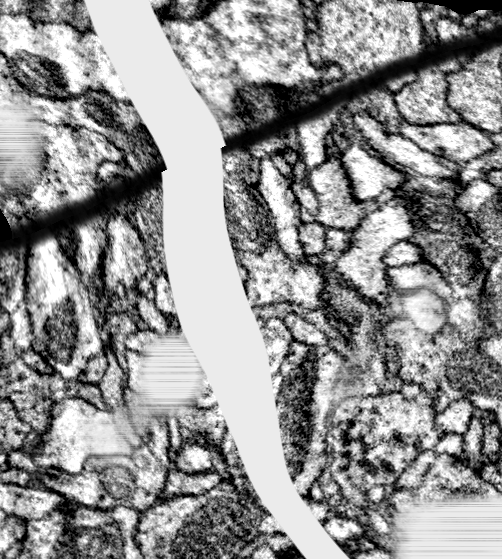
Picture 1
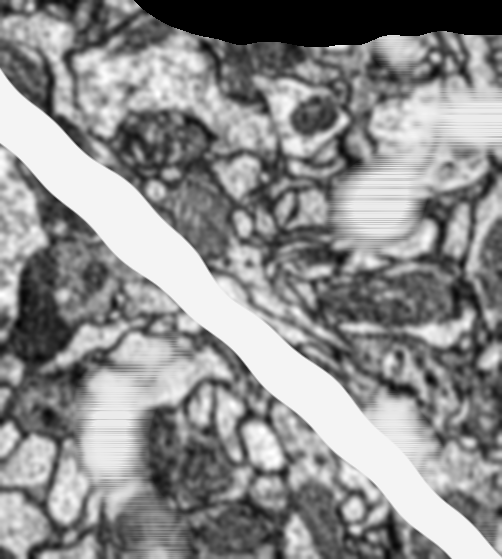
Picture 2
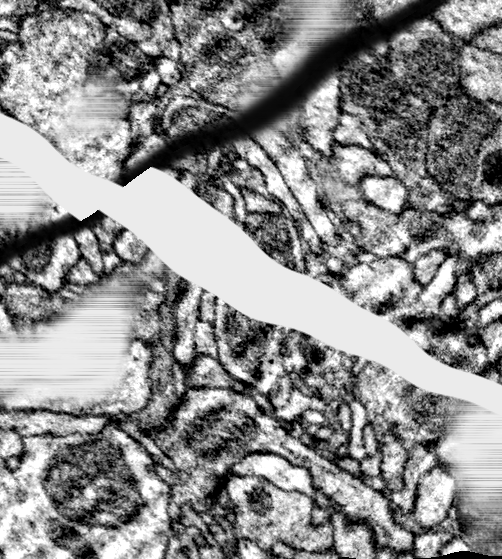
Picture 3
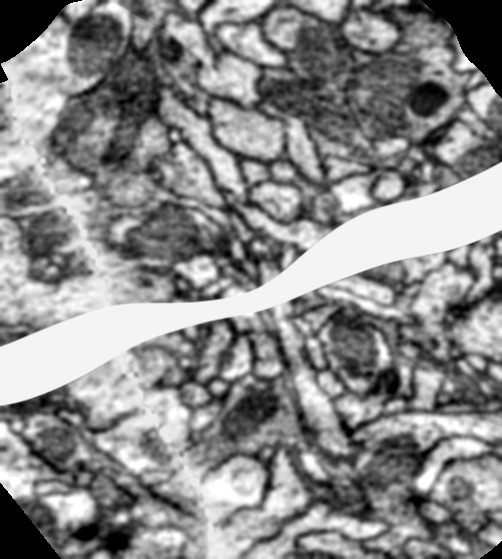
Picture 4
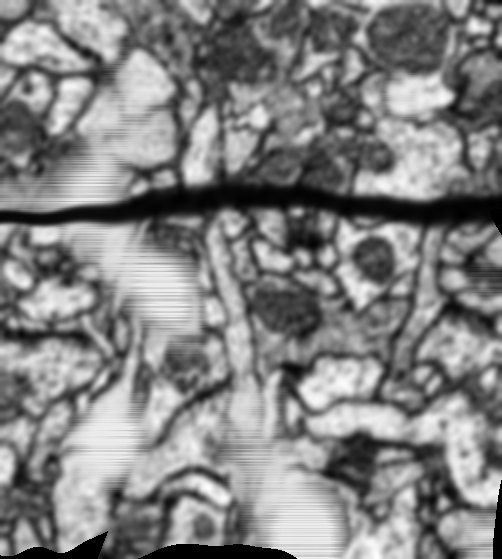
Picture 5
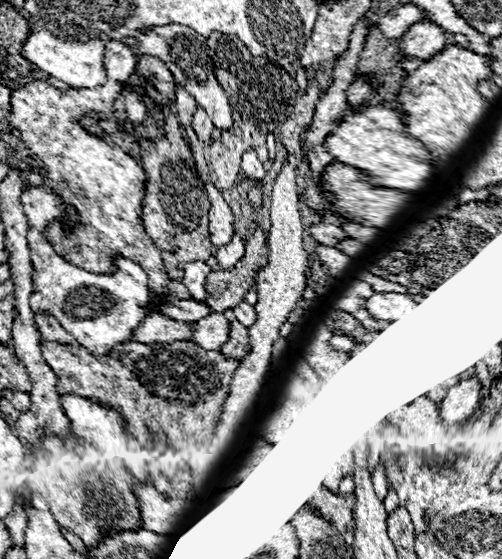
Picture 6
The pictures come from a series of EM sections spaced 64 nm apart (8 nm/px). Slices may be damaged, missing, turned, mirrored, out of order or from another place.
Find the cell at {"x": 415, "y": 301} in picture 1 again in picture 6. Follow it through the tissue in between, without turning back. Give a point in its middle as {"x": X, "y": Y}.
{"x": 389, "y": 305}

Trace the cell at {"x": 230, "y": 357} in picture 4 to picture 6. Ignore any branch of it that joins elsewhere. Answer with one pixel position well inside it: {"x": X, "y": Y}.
{"x": 211, "y": 331}

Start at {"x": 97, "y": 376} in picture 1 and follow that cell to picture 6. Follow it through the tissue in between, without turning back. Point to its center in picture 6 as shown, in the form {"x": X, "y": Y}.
{"x": 159, "y": 329}

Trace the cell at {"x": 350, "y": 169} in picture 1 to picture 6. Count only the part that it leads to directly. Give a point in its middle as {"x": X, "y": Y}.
{"x": 366, "y": 144}

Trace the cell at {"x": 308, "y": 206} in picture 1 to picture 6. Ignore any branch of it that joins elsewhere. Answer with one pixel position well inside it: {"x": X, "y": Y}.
{"x": 324, "y": 233}

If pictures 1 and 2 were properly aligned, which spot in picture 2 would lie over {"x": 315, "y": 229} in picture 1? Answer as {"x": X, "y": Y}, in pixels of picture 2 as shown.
{"x": 178, "y": 323}

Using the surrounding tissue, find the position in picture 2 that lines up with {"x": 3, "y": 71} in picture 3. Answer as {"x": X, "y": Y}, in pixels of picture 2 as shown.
{"x": 149, "y": 33}

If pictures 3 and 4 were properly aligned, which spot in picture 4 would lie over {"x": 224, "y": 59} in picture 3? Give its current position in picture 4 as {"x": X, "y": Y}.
{"x": 126, "y": 153}

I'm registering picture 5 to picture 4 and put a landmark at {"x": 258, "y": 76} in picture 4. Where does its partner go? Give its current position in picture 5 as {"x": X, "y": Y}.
{"x": 86, "y": 131}

